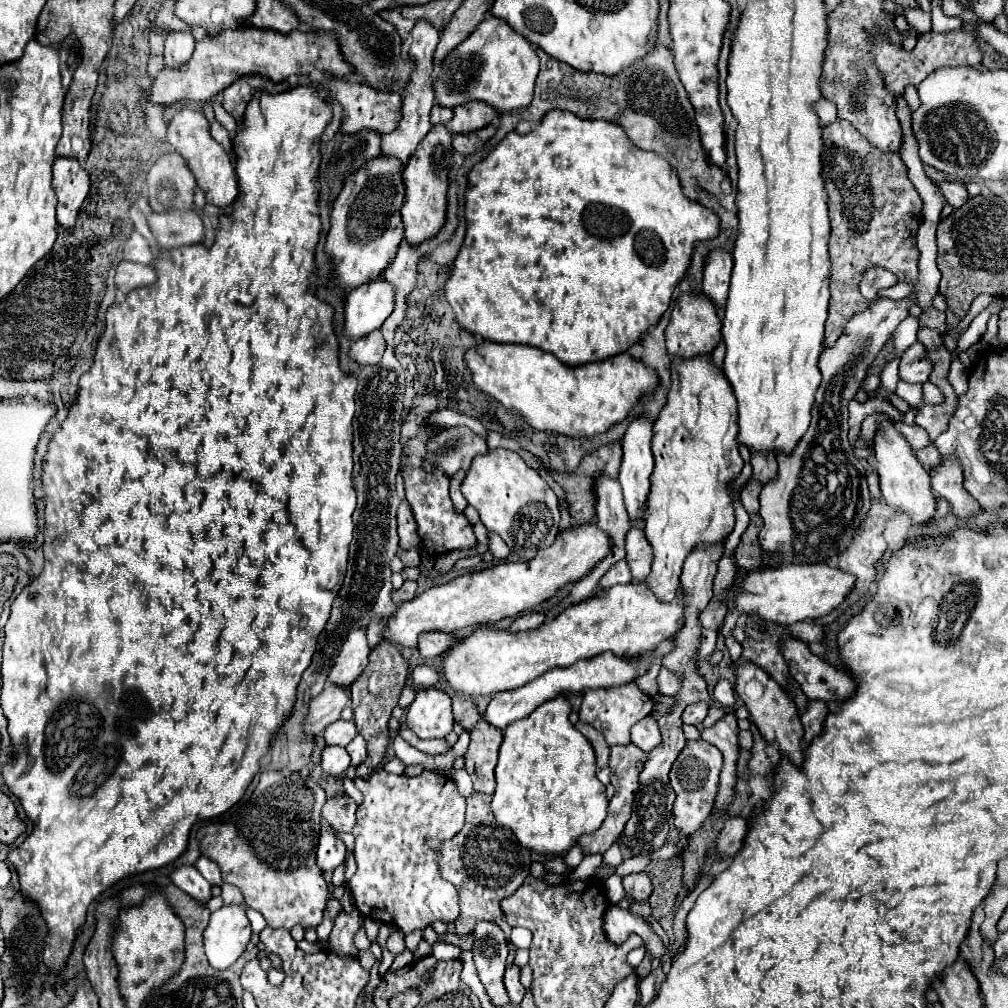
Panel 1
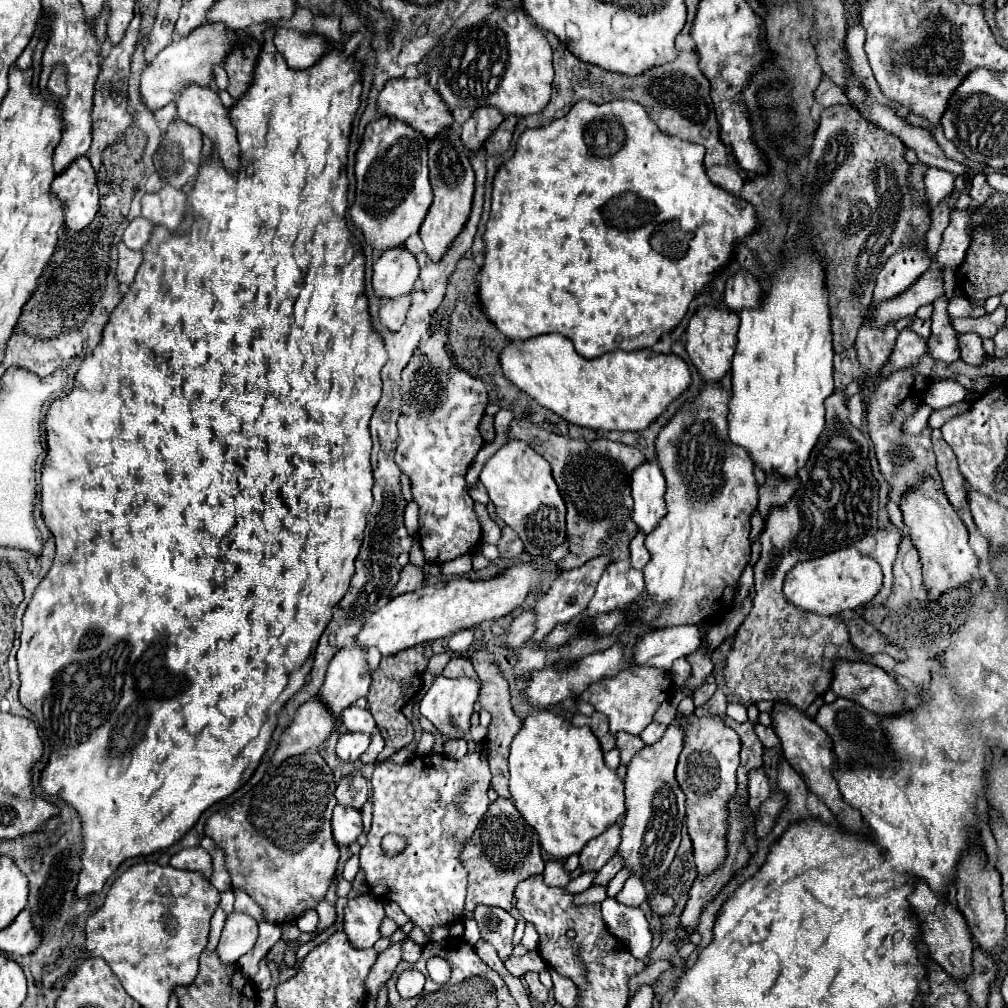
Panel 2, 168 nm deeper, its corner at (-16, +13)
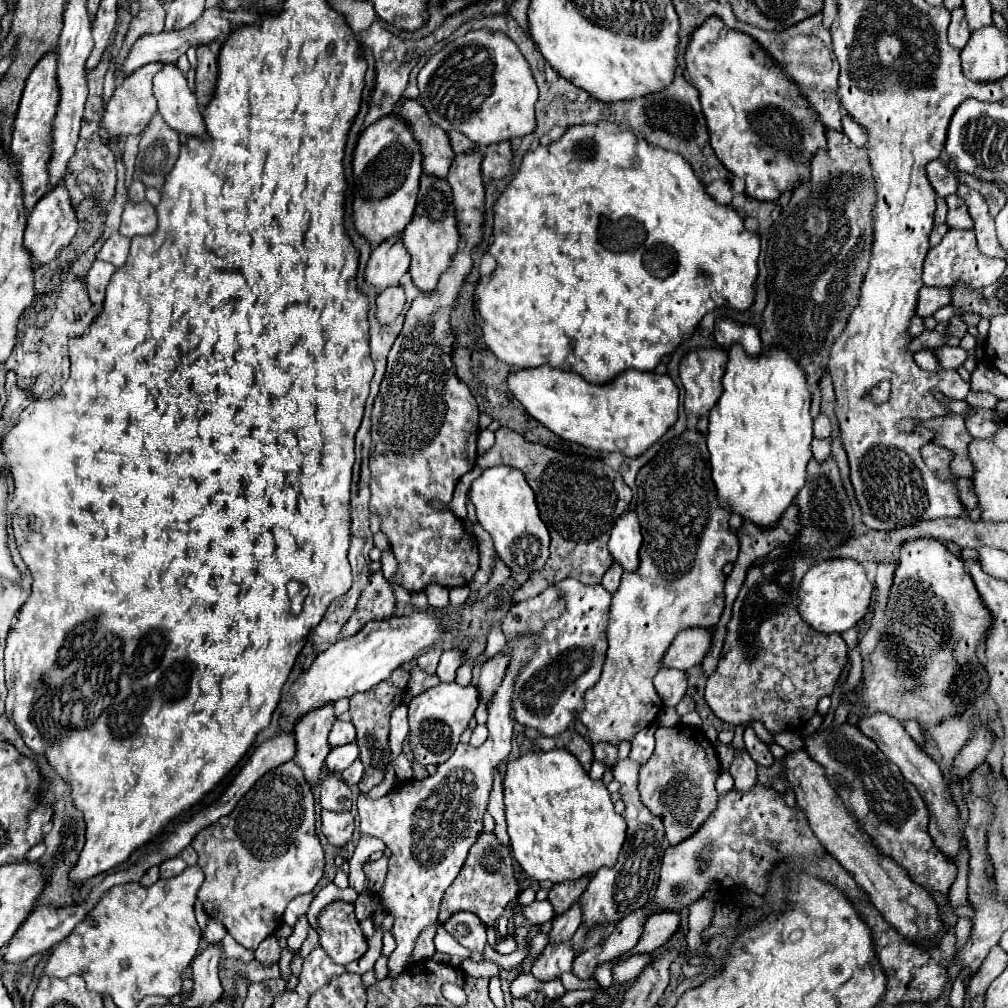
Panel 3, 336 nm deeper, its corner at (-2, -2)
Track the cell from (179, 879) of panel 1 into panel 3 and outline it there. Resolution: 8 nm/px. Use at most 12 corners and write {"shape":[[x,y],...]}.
{"shape":[[180,857],[160,865],[160,879],[180,875],[188,865]]}

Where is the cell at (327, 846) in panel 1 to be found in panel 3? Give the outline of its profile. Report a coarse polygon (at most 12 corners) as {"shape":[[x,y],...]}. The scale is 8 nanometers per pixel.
{"shape":[[322,811],[322,833],[330,845],[352,839],[354,817]]}

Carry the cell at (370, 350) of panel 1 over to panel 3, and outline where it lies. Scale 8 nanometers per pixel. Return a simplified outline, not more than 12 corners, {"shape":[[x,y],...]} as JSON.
{"shape":[[404,289],[376,297],[376,319],[390,325],[404,309]]}

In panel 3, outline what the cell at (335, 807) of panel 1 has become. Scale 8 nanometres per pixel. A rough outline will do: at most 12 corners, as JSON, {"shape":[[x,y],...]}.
{"shape":[[340,777],[322,781],[320,805],[326,811],[350,811],[350,787]]}

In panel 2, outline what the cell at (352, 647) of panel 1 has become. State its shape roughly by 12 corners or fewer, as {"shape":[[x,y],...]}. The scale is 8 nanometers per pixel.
{"shape":[[336,652],[318,692],[340,712],[368,694],[366,652]]}

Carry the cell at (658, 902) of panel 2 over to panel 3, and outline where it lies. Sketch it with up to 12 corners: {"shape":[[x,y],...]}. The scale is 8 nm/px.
{"shape":[[658,911],[646,919],[636,953],[652,953],[678,929],[674,911]]}

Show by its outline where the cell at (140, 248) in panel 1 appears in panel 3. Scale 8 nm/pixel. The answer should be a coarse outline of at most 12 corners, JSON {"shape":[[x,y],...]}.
{"shape":[[110,235],[98,259],[116,267],[126,263],[130,239]]}

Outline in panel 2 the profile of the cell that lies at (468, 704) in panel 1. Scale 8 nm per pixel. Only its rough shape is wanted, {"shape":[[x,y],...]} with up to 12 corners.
{"shape":[[456,656],[446,664],[446,678],[476,676],[472,662]]}

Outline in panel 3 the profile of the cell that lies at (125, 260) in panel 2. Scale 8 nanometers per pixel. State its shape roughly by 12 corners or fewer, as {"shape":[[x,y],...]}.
{"shape":[[94,261],[86,275],[92,303],[102,303],[116,267]]}

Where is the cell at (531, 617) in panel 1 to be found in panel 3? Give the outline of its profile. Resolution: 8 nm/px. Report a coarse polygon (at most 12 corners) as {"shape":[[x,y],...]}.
{"shape":[[498,653],[482,665],[482,699],[494,695],[508,667],[508,655]]}

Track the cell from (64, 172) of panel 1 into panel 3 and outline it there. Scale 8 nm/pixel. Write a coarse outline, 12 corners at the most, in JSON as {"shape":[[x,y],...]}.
{"shape":[[64,181],[30,211],[24,247],[38,265],[76,235]]}

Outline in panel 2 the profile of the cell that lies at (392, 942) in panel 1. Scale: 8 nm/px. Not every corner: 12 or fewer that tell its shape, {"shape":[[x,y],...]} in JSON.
{"shape":[[402,942],[378,954],[364,982],[370,1000],[400,962]]}

